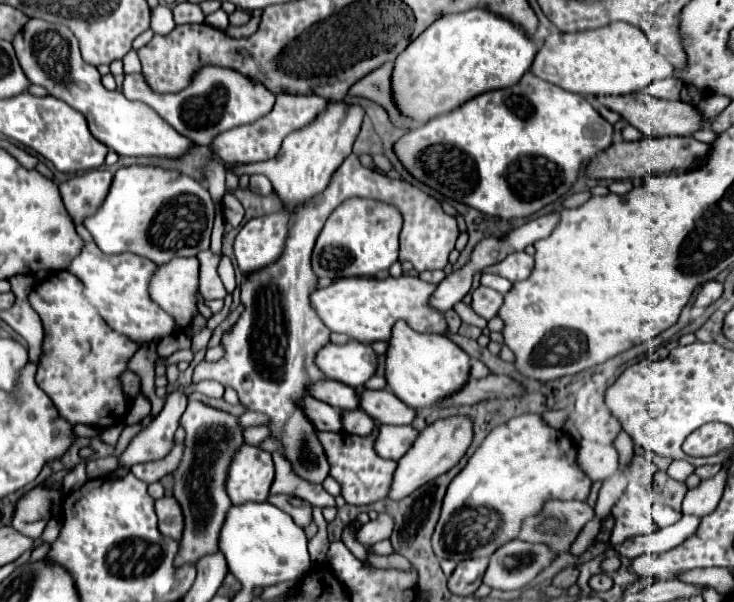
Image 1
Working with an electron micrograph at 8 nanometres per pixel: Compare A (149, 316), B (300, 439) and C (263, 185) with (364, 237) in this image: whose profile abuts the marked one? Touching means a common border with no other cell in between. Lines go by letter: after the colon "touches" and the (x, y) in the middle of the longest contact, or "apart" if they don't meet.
A: apart
B: touches (339, 205)
C: apart

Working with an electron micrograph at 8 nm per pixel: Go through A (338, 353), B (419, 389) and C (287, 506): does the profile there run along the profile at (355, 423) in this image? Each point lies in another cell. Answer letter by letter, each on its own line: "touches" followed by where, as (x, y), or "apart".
A: apart
B: apart
C: apart

